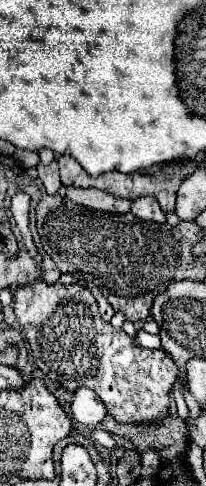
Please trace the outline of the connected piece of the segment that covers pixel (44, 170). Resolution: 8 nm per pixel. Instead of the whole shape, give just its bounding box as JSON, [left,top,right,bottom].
[36,160,60,194]

